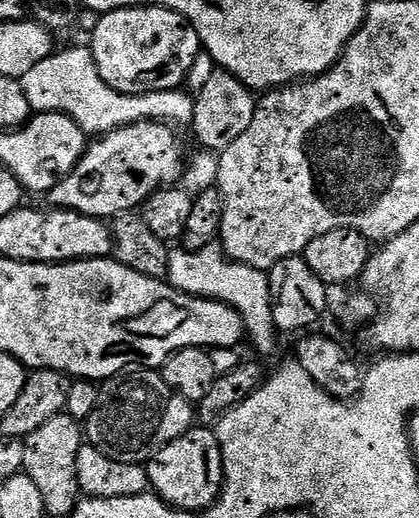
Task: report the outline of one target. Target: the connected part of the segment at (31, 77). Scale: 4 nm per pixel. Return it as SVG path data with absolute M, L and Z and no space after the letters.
M87 47L55 51L37 63L21 80L25 99L36 114L65 113L88 135L112 133L114 129L123 129L126 125L135 125L139 121L161 121L172 127L187 127L190 126L195 110L194 96L179 89L146 93L140 97L113 91L105 79L101 79L97 63Z

